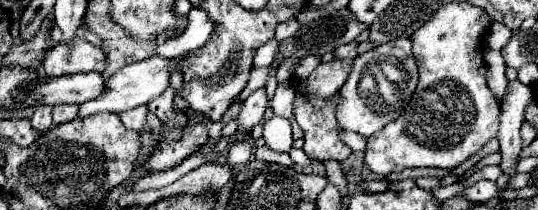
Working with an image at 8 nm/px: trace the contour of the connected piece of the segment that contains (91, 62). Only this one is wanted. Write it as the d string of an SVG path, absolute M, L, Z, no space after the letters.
M77 36L67 44L57 42L55 48L45 54L43 68L49 76L63 76L75 72L103 72L105 52Z

